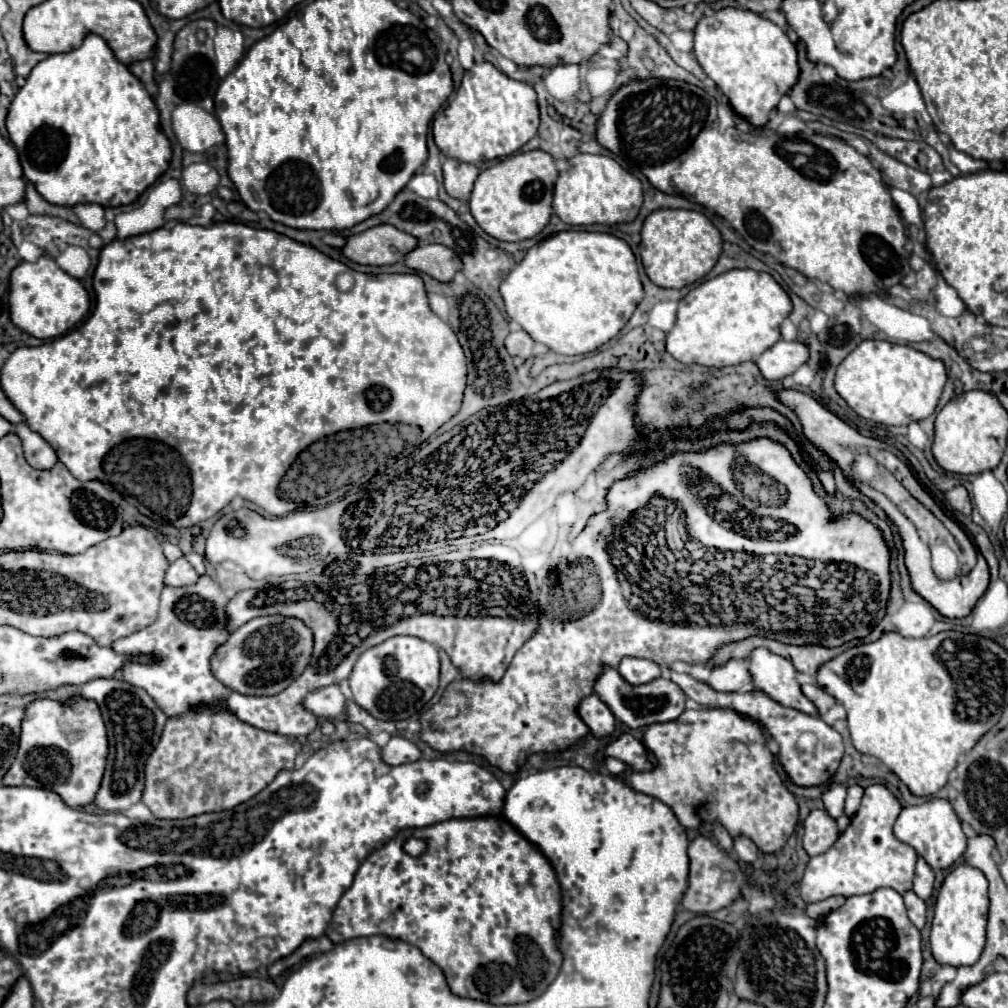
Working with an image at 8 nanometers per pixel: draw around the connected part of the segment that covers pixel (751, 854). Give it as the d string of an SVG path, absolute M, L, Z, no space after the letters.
M740 836L740 838L734 840L734 850L736 850L738 858L740 858L742 862L746 862L746 864L752 864L752 862L758 858L758 848L756 848L756 844L754 844L752 840L744 838L744 836Z

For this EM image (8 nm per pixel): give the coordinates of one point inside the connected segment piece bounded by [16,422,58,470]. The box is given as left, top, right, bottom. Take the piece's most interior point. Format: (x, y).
(39, 454)

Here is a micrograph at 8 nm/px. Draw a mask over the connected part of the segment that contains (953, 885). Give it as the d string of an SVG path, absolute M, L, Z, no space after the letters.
M970 864L956 866L942 882L936 898L936 910L930 930L932 954L940 964L972 966L986 944L986 918L988 916L988 880Z

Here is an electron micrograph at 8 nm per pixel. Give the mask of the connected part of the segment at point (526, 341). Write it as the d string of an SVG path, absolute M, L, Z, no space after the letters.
M518 330L518 332L512 332L508 338L506 338L506 348L512 356L520 356L520 358L530 358L532 356L532 348L534 348L534 340L524 332L524 330Z

